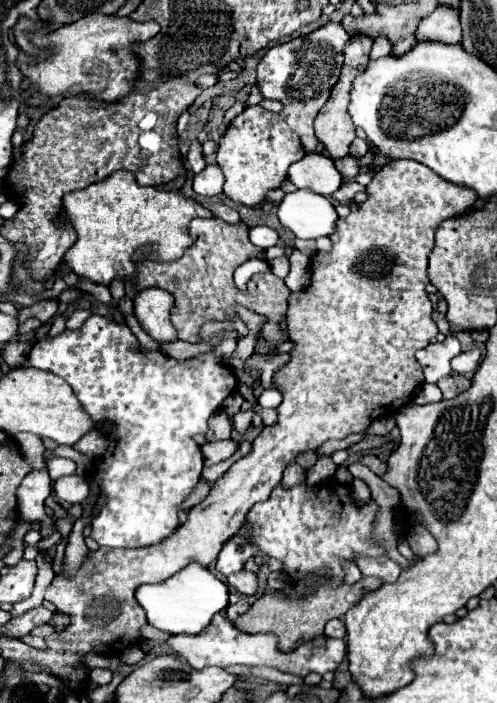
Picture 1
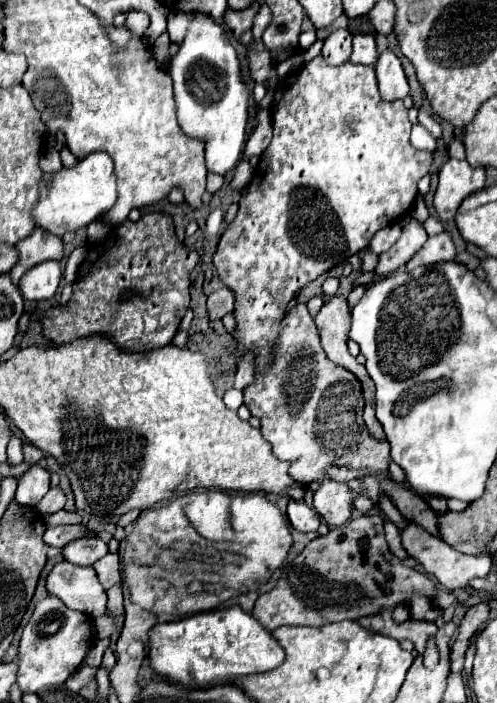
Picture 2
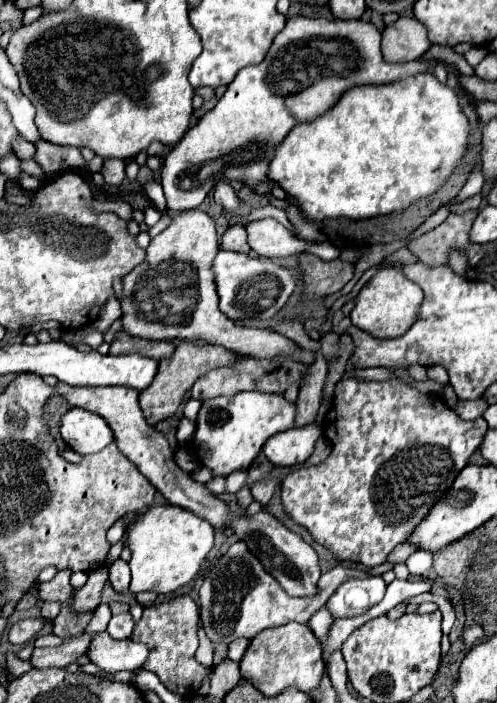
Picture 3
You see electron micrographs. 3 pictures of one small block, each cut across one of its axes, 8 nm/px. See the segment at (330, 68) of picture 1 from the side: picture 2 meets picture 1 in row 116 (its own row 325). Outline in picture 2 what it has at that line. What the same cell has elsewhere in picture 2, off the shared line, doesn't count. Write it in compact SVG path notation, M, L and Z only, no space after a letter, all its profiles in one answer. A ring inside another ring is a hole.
M292 308L290 320L288 316L284 318L280 346L274 354L270 372L244 390L244 404L252 416L260 420L260 430L272 444L274 456L290 464L300 460L300 470L290 470L290 476L302 484L320 482L320 488L314 496L314 508L330 526L342 526L350 520L354 498L358 494L366 494L378 502L382 488L380 480L374 476L360 478L364 482L360 492L350 490L344 482L332 482L324 478L324 468L328 464L388 472L390 446L388 442L374 440L368 430L364 432L362 386L352 372L328 360L320 346L316 324L304 308Z

